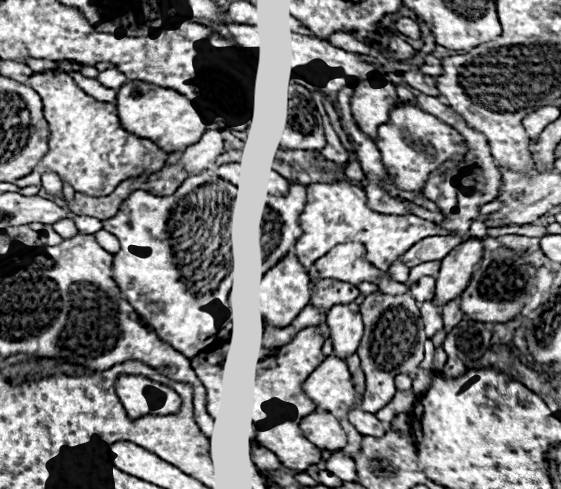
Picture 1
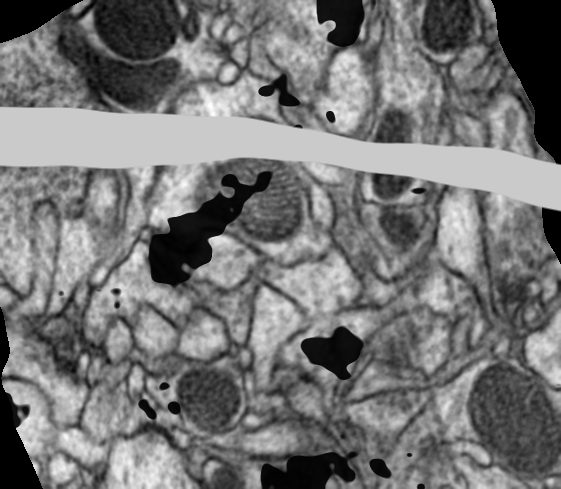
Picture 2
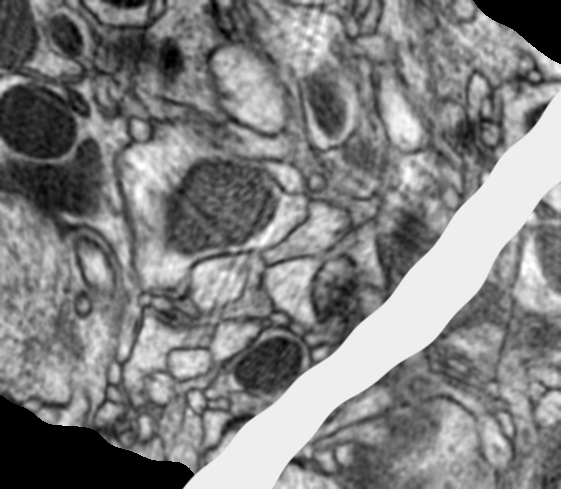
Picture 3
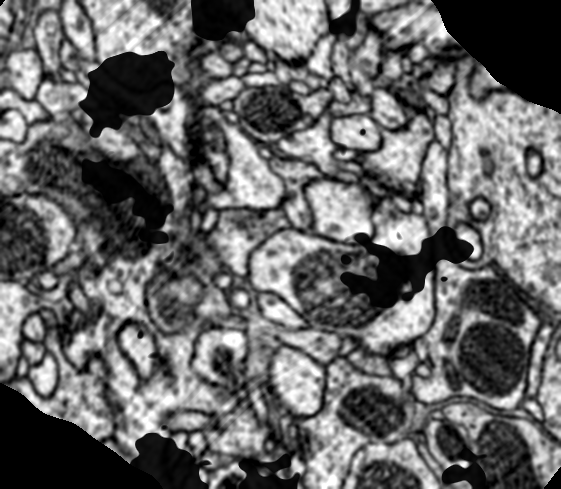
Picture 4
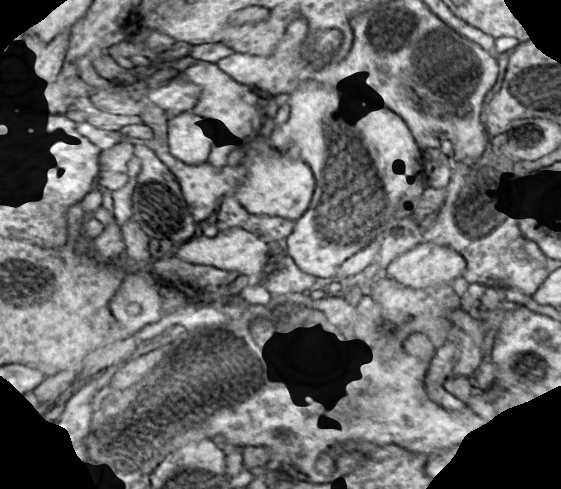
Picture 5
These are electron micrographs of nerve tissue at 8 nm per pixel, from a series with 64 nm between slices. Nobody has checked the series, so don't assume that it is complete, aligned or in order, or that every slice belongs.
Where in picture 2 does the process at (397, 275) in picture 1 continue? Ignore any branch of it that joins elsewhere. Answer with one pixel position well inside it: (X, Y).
(285, 377)

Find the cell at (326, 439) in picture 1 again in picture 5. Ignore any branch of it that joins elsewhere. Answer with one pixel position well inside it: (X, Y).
(180, 96)

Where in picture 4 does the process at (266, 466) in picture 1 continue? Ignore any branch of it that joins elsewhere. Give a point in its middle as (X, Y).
(442, 127)

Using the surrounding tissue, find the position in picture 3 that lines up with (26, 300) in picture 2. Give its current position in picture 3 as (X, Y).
(70, 406)

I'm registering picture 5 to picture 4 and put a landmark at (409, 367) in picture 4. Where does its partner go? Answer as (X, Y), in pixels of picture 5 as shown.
(443, 161)

